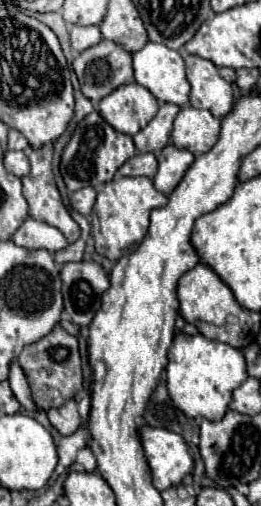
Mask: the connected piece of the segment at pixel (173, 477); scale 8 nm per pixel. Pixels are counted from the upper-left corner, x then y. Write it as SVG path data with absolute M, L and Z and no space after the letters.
M140 426L138 436L142 442L156 490L178 486L182 478L192 472L194 460L180 434L164 428Z

